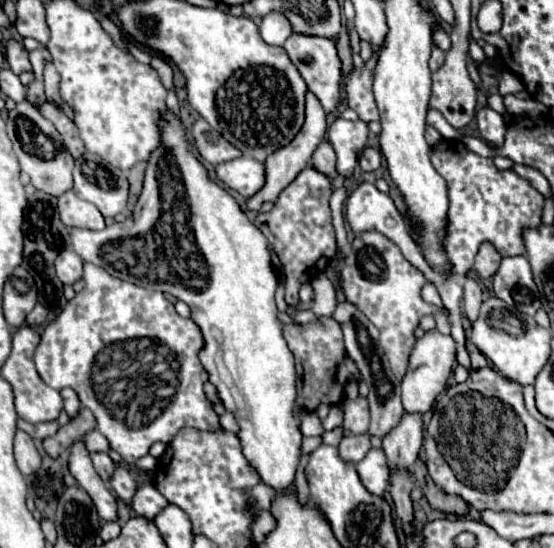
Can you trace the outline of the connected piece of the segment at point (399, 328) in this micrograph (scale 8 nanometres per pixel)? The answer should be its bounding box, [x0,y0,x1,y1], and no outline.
[341,232,449,380]

